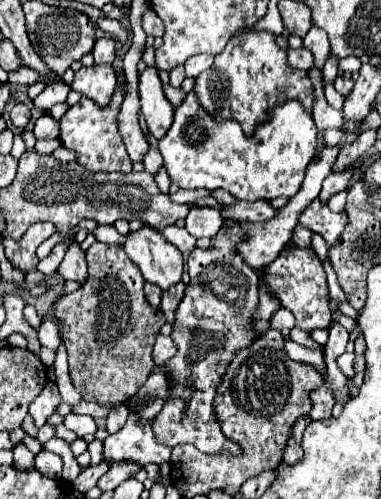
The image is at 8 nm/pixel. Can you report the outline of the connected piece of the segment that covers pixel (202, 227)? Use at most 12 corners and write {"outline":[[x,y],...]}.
{"outline":[[194,207],[186,215],[192,237],[214,237],[222,215],[212,207]]}

